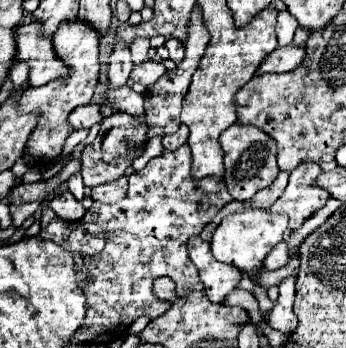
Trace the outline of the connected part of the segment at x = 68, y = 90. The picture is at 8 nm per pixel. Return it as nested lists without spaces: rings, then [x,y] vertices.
[[[68,20],[68,24],[60,24],[60,28],[52,36],[52,40],[54,40],[56,56],[60,56],[64,60],[64,64],[70,66],[68,78],[48,82],[40,88],[24,90],[22,100],[20,100],[22,112],[40,112],[38,126],[34,128],[34,132],[26,144],[26,152],[30,152],[34,156],[34,164],[40,168],[46,166],[48,160],[52,160],[60,154],[64,140],[72,132],[66,118],[76,106],[90,104],[94,88],[98,84],[98,70],[100,70],[100,64],[98,64],[100,32],[96,32],[96,28],[92,28],[92,24],[86,26],[86,24],[82,24],[82,20]]]

